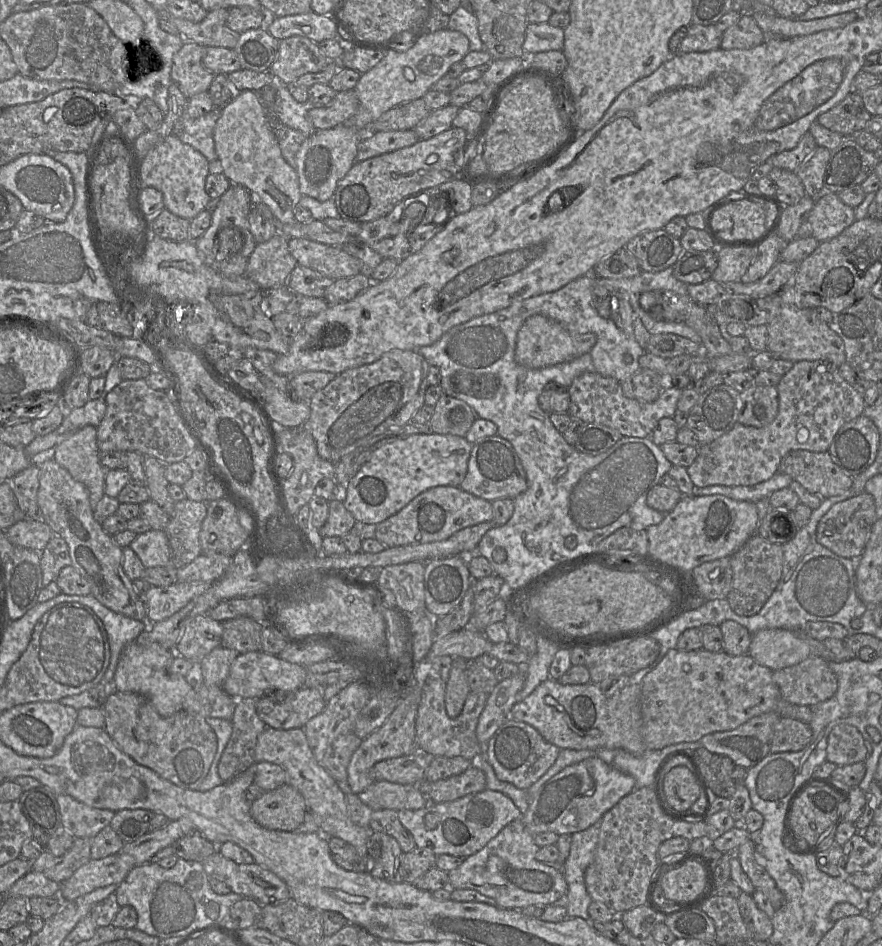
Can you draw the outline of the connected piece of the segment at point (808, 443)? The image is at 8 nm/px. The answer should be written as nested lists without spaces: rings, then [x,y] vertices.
[[[829,361],[795,362],[792,368],[780,378],[776,389],[778,413],[769,425],[758,428],[737,422],[728,433],[709,444],[698,447],[696,459],[687,468],[687,473],[696,487],[752,486],[766,481],[778,473],[782,458],[791,451],[826,452],[838,430],[845,423],[863,415],[865,409],[863,396],[843,379],[838,367]]]

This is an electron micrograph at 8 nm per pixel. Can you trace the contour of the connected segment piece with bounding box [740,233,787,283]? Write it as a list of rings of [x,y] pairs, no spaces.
[[[777,233],[772,234],[757,249],[756,256],[746,273],[740,279],[742,283],[753,283],[763,278],[779,261],[780,253],[787,244]]]

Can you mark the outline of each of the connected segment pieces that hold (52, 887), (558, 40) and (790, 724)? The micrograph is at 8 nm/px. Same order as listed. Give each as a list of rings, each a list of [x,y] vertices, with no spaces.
[[[30,870],[4,896],[22,896],[27,899],[32,897],[56,897],[59,895],[60,888],[61,884],[48,879],[40,872]]]
[[[549,22],[529,23],[523,49],[526,55],[550,50],[563,51],[564,40],[564,30],[562,28],[552,26]]]
[[[781,718],[774,726],[770,740],[770,753],[798,752],[811,740],[809,723],[793,718]]]

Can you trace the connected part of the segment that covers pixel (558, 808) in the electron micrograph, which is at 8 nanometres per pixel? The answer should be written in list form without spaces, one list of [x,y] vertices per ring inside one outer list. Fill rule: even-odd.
[[[589,757],[569,765],[550,778],[530,800],[523,823],[529,833],[555,832],[558,835],[580,832],[612,809],[633,791],[635,779],[607,764],[601,758]]]

